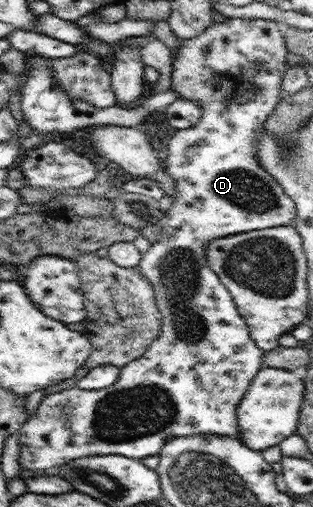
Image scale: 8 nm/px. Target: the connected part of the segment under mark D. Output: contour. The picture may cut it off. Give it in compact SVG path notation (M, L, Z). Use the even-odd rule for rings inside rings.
M228 18L223 23L214 23L214 25L201 33L199 37L193 37L189 40L181 40L177 48L177 53L173 55L173 71L171 75L171 87L179 94L179 98L187 100L197 100L197 104L201 104L203 115L197 125L191 128L180 129L175 131L169 139L167 147L162 151L163 162L167 168L167 172L171 174L171 178L175 180L175 200L173 205L167 211L167 216L163 217L163 235L161 239L151 245L151 247L142 255L138 265L141 273L151 281L153 290L155 290L155 299L161 316L163 316L163 325L161 325L161 333L157 340L149 345L147 352L128 365L120 369L120 375L116 384L107 387L106 389L85 390L73 387L53 395L47 395L41 399L41 403L37 410L28 418L28 421L16 432L20 446L20 464L25 469L45 471L49 467L60 466L67 463L69 460L77 459L85 456L119 454L136 460L143 460L149 455L159 454L161 448L173 439L179 437L190 437L199 435L209 436L226 436L235 437L241 440L242 436L238 425L237 406L243 400L247 389L251 386L251 381L257 376L257 373L262 369L264 363L264 352L251 339L247 324L237 311L233 296L229 290L221 283L219 276L207 265L207 244L209 241L215 240L221 236L229 236L231 234L250 232L255 229L265 229L277 227L277 225L292 224L296 217L295 202L285 193L285 190L274 177L267 172L267 169L260 167L260 162L257 156L257 134L261 132L261 128L265 127L265 122L269 118L269 114L273 112L275 106L279 103L281 93L281 83L283 72L287 70L287 55L286 41L283 34L282 25L275 21L265 19L230 19Z

